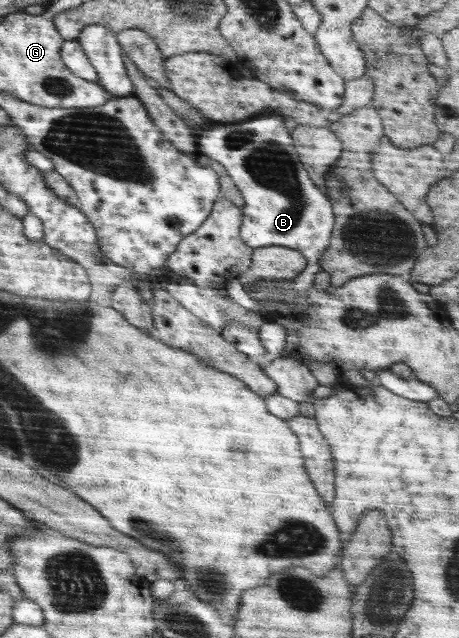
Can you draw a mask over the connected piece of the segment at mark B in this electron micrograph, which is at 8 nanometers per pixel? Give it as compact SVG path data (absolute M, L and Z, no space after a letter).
M267 113L252 121L234 125L216 123L196 129L198 154L211 157L226 168L235 186L243 195L245 204L241 237L253 249L280 246L294 249L306 259L306 268L298 277L284 283L260 283L248 294L256 303L287 299L292 306L309 298L316 276L323 269L324 253L331 247L335 225L335 208L330 198L311 180L310 174L299 160L291 131L286 128L285 117Z

